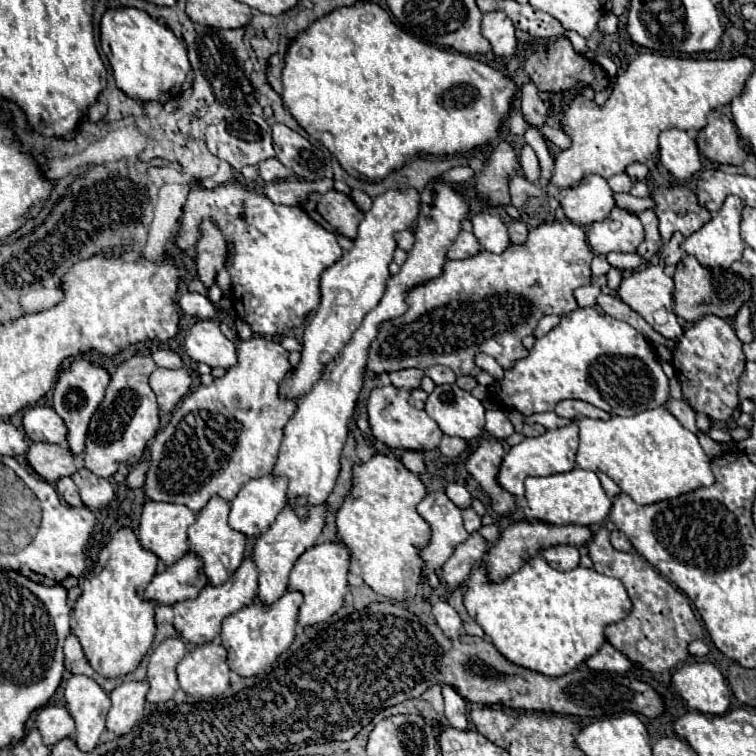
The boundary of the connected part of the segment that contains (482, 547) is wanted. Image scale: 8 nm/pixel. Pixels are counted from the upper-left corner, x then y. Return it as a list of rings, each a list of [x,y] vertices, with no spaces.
[[[471,507],[463,509],[463,521],[465,521],[465,529],[469,531],[469,539],[459,543],[455,547],[453,555],[441,567],[441,579],[445,581],[447,595],[453,589],[457,589],[461,583],[467,581],[467,577],[469,577],[473,565],[477,563],[477,559],[481,559],[489,549],[487,541],[479,535],[481,519],[477,517],[477,513]]]

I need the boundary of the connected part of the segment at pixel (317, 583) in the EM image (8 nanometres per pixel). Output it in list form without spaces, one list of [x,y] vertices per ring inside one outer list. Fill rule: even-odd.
[[[325,543],[311,547],[297,559],[289,575],[289,589],[303,593],[303,603],[297,619],[301,627],[315,627],[327,621],[343,605],[343,599],[349,591],[347,573],[349,573],[349,549],[343,543]]]

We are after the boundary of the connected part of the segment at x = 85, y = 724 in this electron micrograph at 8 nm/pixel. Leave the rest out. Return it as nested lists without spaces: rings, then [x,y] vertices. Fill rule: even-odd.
[[[73,675],[65,685],[65,703],[77,725],[77,747],[85,753],[93,751],[105,731],[105,717],[111,707],[109,695],[93,679]]]

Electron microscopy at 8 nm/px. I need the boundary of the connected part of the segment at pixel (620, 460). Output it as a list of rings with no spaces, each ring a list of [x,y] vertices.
[[[657,407],[651,411],[643,411],[633,417],[611,417],[607,421],[591,419],[591,417],[573,417],[571,419],[579,427],[579,451],[577,465],[589,471],[601,471],[609,475],[623,493],[627,493],[635,503],[649,505],[665,499],[679,497],[683,493],[695,491],[705,485],[713,485],[715,477],[709,467],[709,457],[701,449],[697,435],[687,431],[665,407]]]

